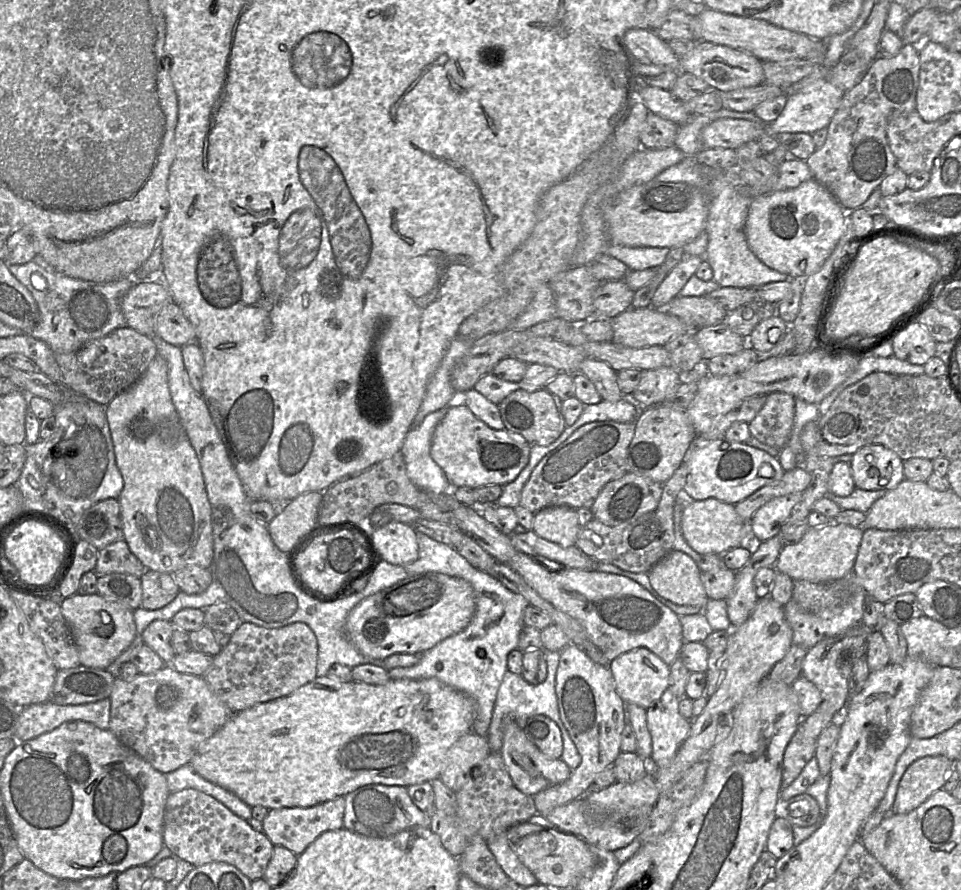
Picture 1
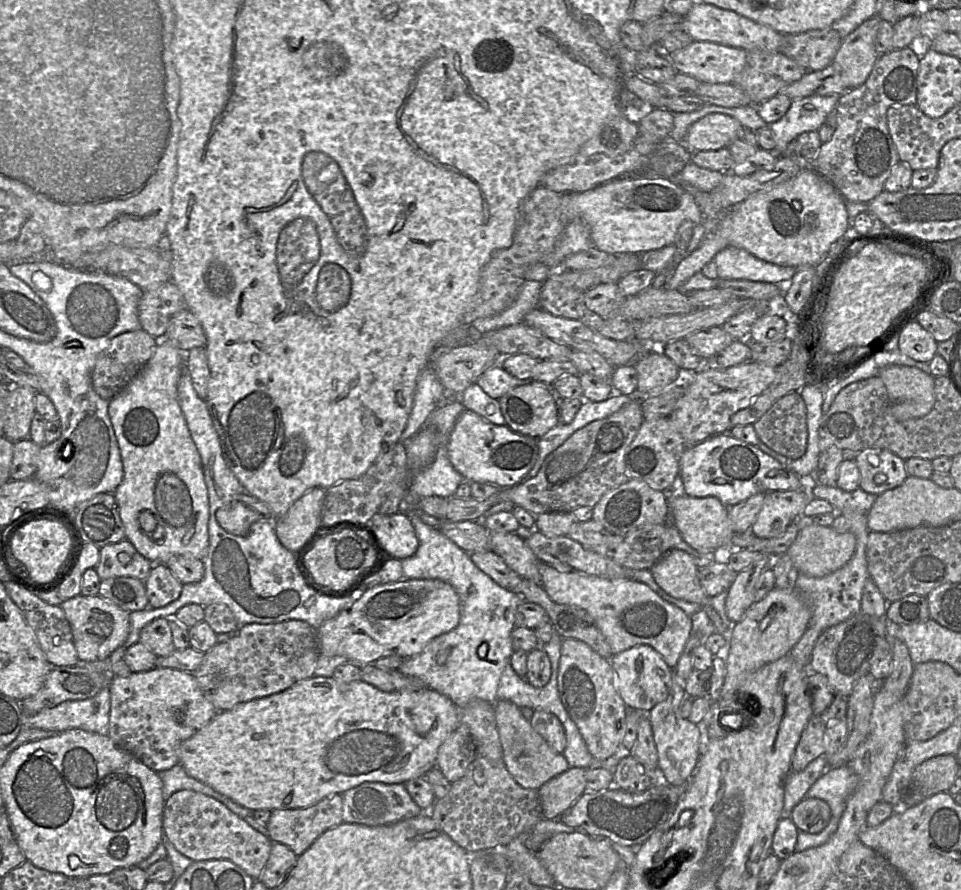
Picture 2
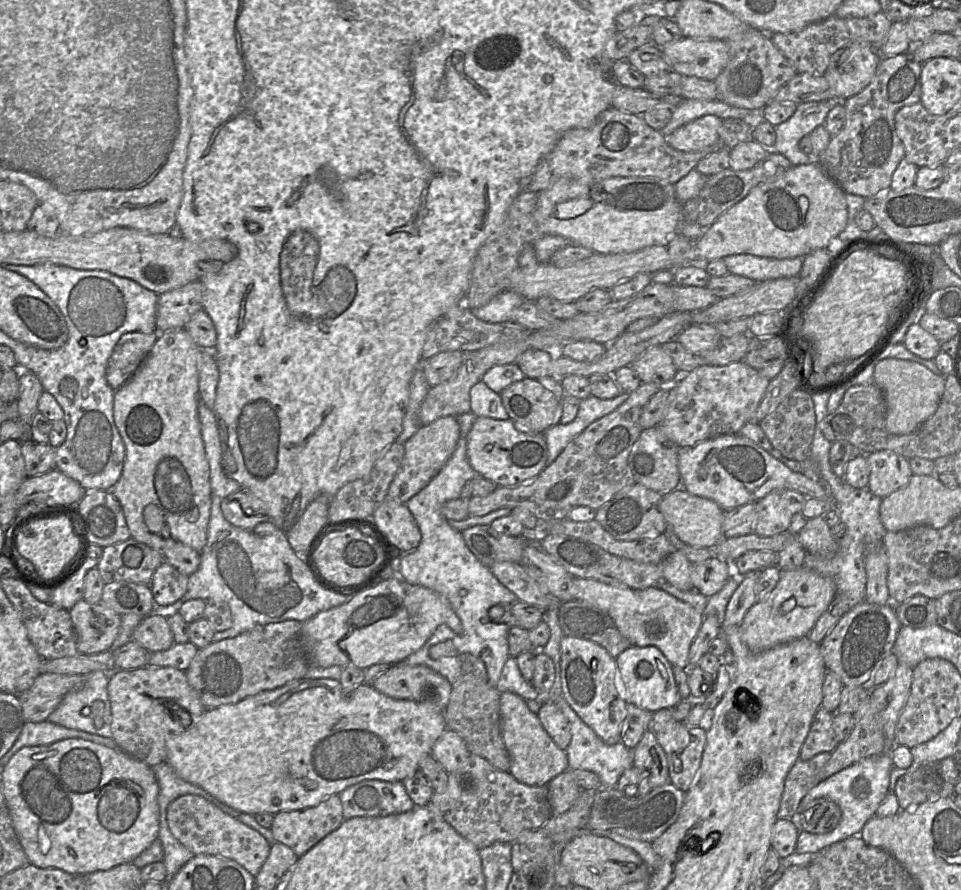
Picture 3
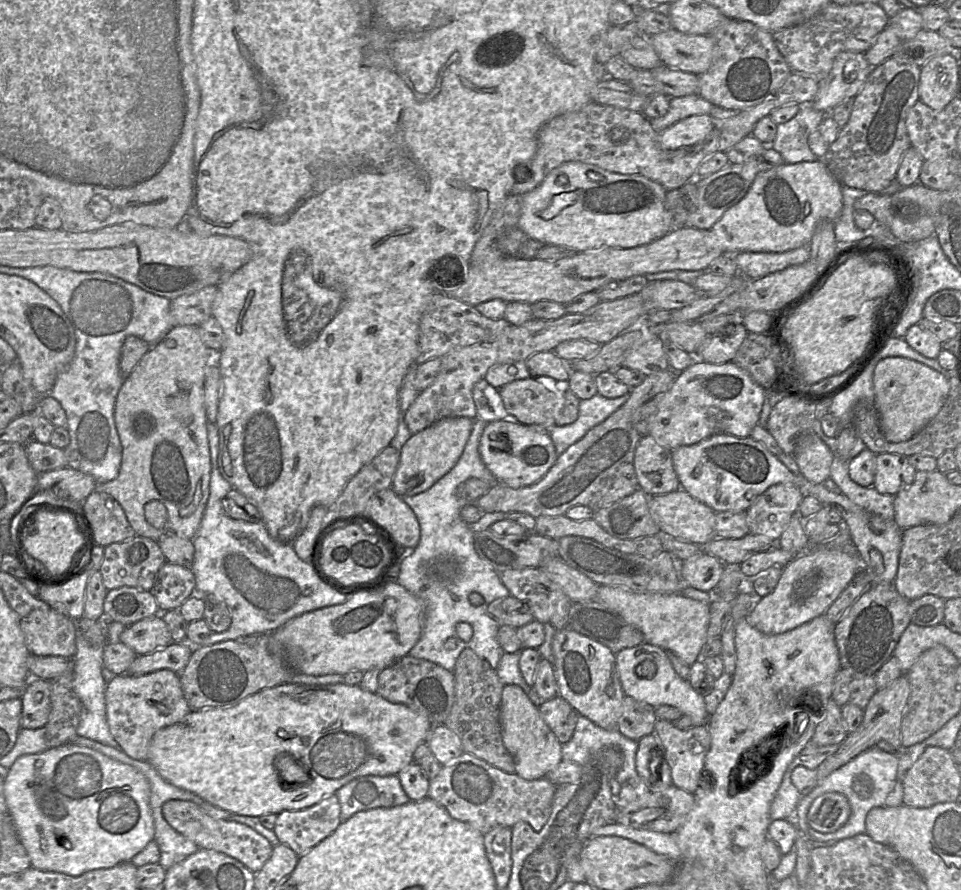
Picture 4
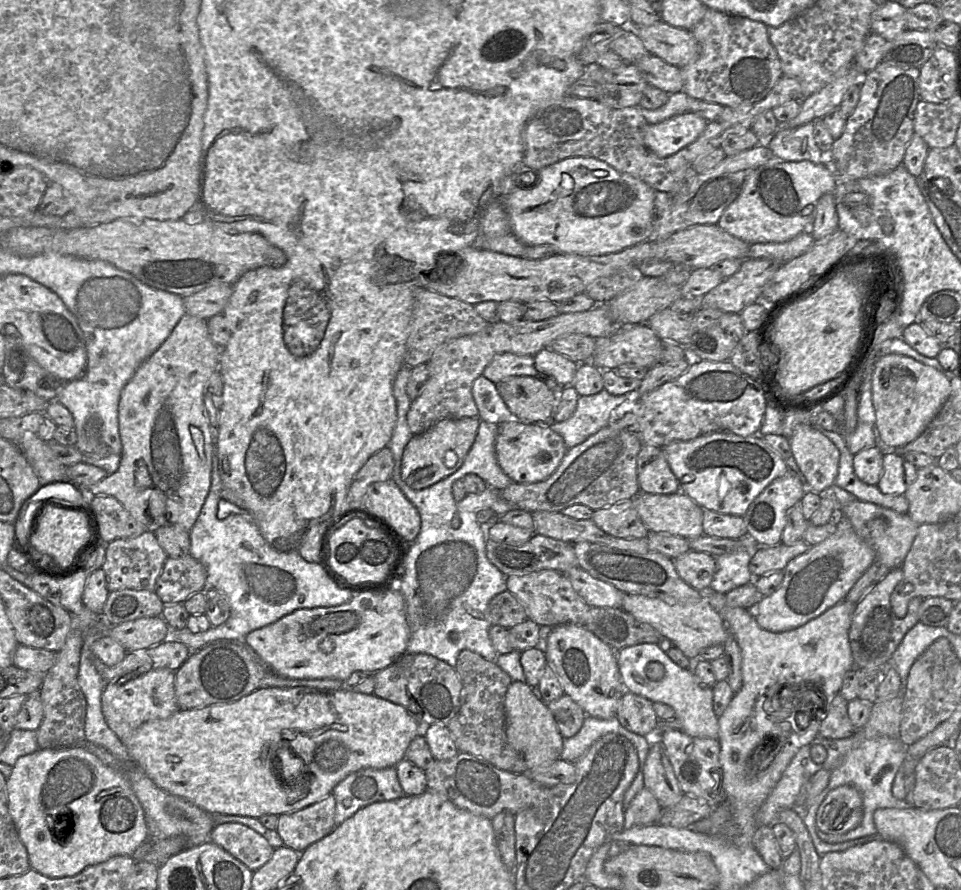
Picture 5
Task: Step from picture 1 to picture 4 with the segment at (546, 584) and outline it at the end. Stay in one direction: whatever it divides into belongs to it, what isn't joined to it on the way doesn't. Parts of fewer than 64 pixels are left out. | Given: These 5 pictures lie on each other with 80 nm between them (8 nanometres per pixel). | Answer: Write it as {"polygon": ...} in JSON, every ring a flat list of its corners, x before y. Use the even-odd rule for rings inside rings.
{"polygon":[[599,585,595,600,616,612,628,624,640,629,644,642,675,654,689,667,701,659,701,650,709,640,707,635,709,604,685,597,680,593,637,593,606,585]]}

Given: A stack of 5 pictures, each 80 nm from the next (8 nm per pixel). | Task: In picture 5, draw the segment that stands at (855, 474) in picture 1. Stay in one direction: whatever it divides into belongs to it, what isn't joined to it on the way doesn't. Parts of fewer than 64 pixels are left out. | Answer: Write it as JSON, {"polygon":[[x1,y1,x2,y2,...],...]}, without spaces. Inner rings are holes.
{"polygon":[[894,452,883,454,883,472,877,487,883,494,903,495,914,482,917,468]]}

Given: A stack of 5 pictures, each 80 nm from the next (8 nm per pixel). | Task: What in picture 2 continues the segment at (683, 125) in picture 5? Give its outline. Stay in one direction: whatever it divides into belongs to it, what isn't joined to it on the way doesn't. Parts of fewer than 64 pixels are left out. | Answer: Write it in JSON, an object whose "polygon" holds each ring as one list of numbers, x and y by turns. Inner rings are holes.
{"polygon":[[721,113,706,115,690,126,685,148,692,152,728,148,742,128,742,124,731,116]]}

